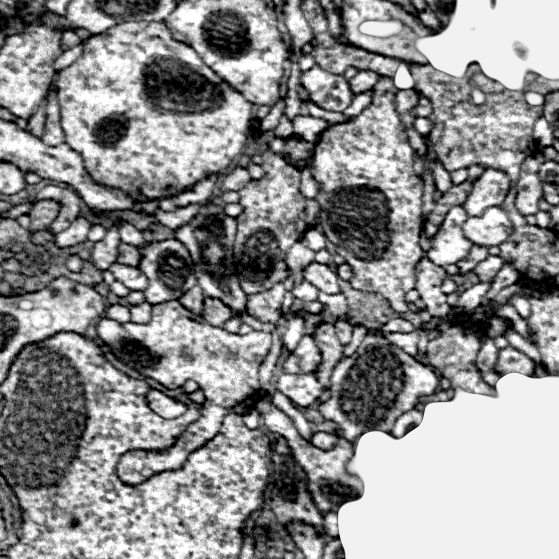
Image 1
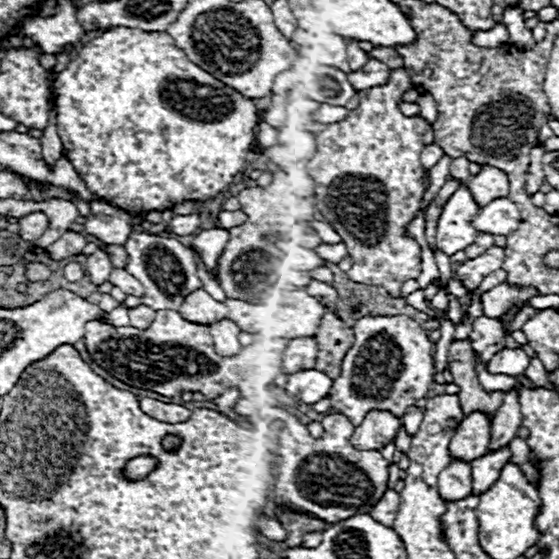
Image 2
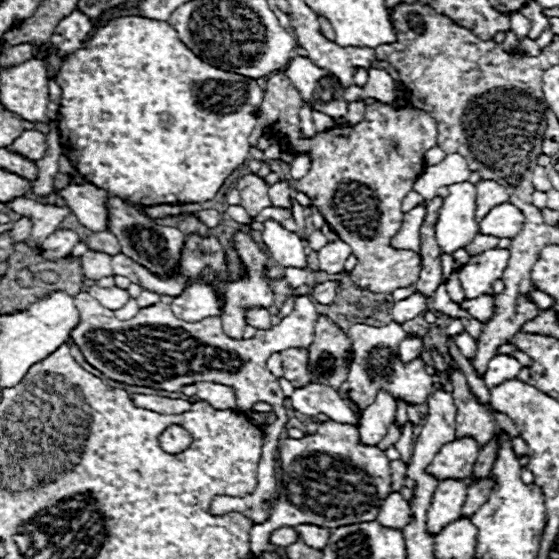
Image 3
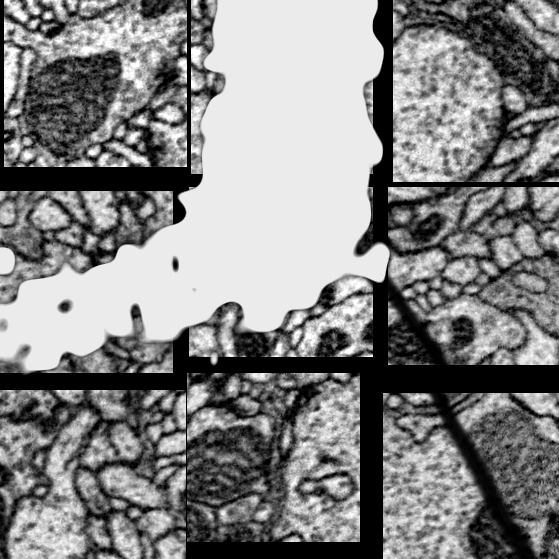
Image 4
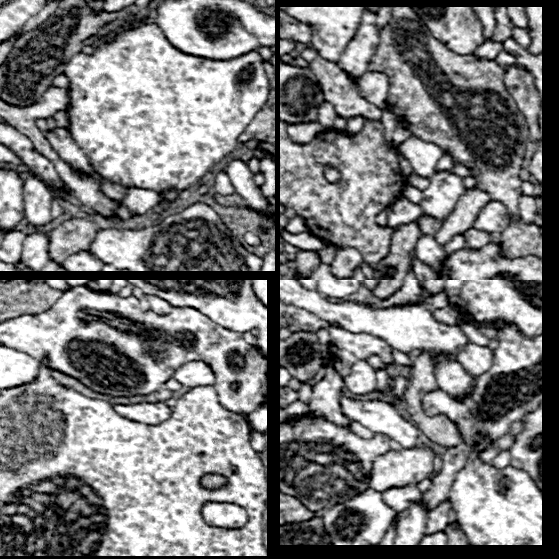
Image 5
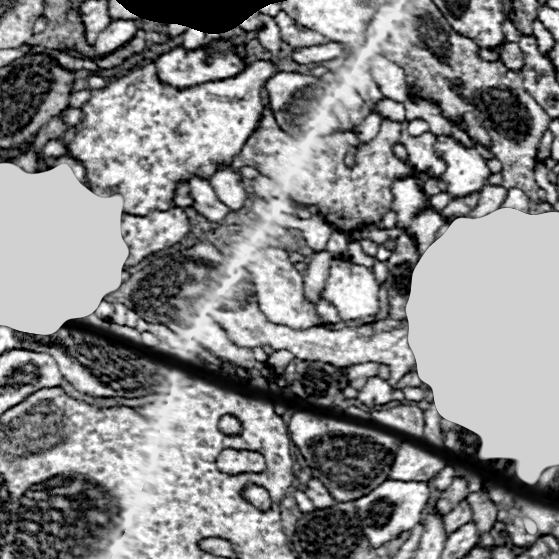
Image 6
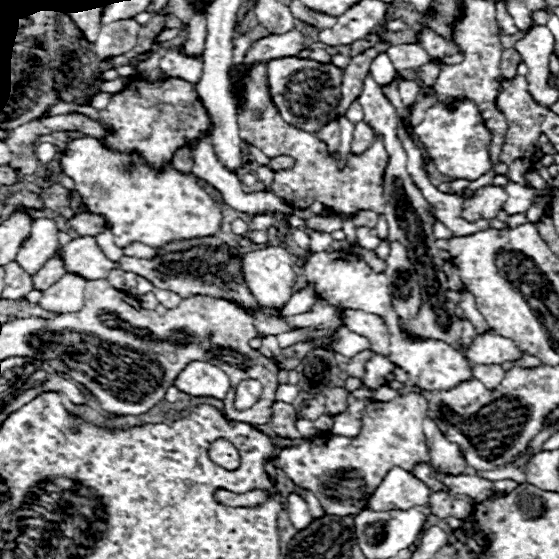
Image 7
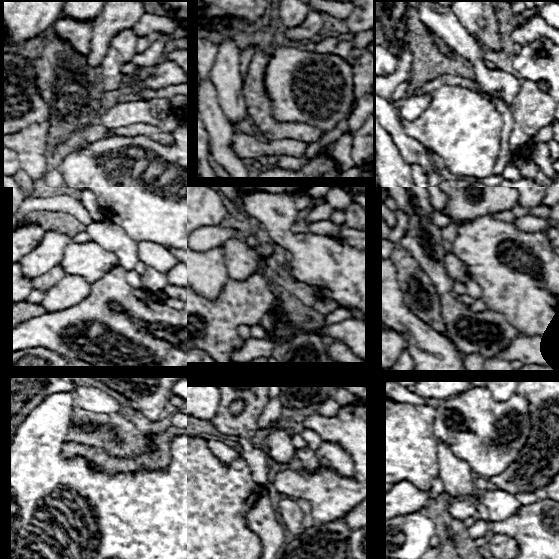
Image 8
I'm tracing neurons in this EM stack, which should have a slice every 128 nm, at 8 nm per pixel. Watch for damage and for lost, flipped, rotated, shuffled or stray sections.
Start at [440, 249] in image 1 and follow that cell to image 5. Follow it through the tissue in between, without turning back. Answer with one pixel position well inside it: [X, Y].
[446, 186]

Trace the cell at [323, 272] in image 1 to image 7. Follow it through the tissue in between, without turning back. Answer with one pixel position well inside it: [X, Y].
[215, 88]

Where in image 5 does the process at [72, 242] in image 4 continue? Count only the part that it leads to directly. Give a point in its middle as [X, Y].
[476, 239]

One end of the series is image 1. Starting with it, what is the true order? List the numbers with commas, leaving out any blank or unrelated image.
1, 2, 3, 4, 5, 6, 7, 8

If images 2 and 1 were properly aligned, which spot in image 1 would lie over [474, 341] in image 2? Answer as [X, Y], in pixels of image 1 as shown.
[473, 349]

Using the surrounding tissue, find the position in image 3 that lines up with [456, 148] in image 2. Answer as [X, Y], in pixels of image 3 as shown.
[455, 156]

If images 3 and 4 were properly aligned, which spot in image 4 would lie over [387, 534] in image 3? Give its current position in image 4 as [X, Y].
[174, 549]

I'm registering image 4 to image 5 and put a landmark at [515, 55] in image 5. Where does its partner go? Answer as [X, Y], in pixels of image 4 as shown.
[40, 25]

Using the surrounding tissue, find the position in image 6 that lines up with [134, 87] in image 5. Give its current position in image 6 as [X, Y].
[132, 114]

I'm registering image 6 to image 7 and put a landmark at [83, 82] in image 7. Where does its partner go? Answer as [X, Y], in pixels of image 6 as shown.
[77, 97]

